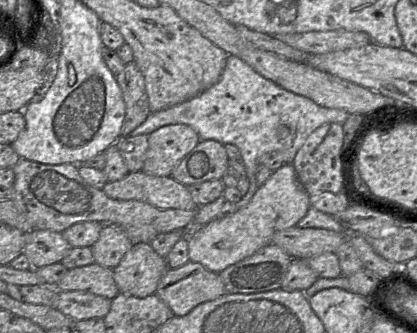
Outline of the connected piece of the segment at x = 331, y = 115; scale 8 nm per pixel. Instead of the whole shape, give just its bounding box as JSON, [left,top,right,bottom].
[129,55,349,228]

